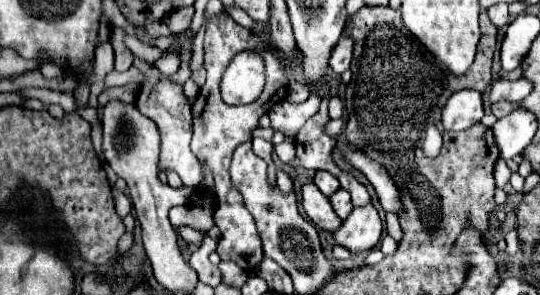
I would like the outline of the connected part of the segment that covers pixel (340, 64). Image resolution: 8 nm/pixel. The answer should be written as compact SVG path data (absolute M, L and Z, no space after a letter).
M342 36L338 46L334 48L334 54L330 58L330 68L336 72L336 74L342 74L344 70L350 68L350 60L352 60L352 42L350 38Z

